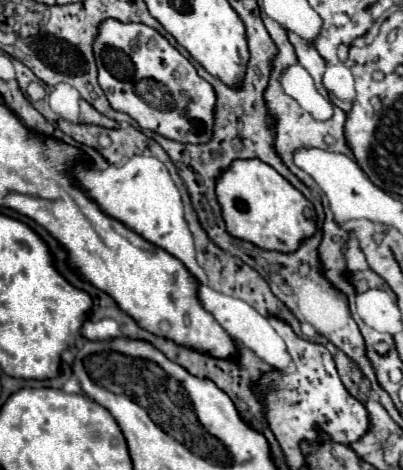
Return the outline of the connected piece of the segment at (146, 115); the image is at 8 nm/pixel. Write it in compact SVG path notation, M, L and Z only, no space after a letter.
M108 18L98 28L92 52L98 66L100 88L114 110L134 118L140 128L148 128L176 142L200 144L210 138L216 94L212 86L198 76L192 62L170 46L160 32L146 24Z

